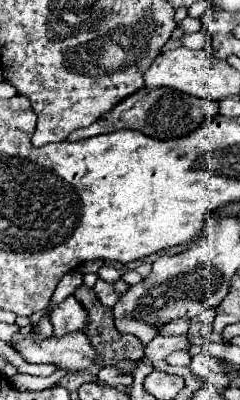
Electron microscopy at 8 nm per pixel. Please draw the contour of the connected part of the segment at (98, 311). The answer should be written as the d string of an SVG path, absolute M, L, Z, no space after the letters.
M80 285L76 289L76 299L88 309L88 339L90 345L96 351L96 365L108 367L116 365L118 361L130 359L130 361L140 361L144 355L144 347L138 337L134 335L124 335L116 331L114 327L114 317L112 311L106 309L92 287Z

